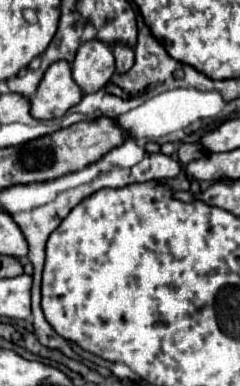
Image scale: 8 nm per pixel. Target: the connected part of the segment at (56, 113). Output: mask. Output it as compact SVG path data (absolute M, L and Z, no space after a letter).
M54 62L50 66L30 100L30 114L36 120L52 120L64 116L72 106L82 100L80 86L72 80L68 62Z

